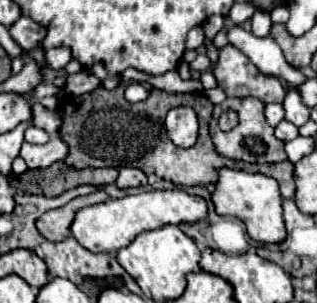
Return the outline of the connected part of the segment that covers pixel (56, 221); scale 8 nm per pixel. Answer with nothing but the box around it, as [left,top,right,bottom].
[36,190,108,242]

